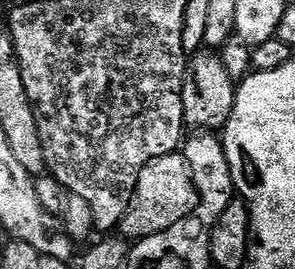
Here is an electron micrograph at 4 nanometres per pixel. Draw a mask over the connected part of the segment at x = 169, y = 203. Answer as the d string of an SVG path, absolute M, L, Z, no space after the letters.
M183 153L167 154L150 160L150 164L146 164L146 168L138 172L138 184L120 221L119 233L125 239L139 240L154 236L158 232L166 232L166 228L174 228L178 220L192 213L197 197L196 185L190 176Z

